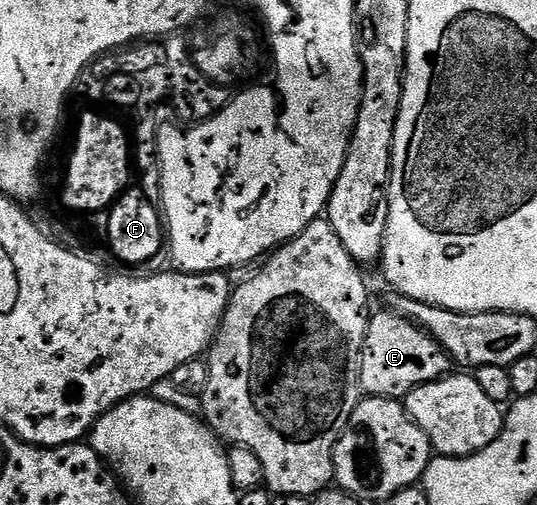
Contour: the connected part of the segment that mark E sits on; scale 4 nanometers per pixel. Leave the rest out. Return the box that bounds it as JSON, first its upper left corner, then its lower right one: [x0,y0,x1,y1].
[361,310,451,401]

